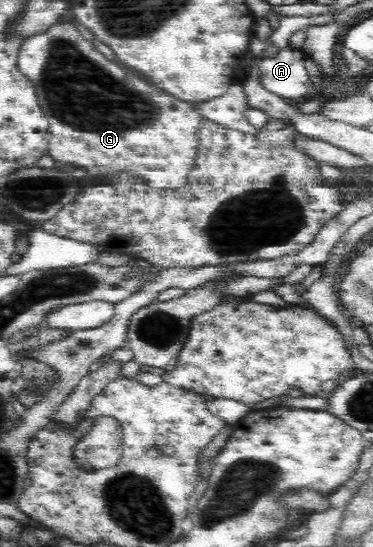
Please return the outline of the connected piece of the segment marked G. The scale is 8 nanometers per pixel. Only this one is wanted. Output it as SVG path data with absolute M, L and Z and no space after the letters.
M60 21L58 25L50 27L46 32L42 31L42 33L36 33L27 37L26 41L22 44L21 53L18 55L17 66L21 73L32 82L34 88L37 89L38 103L49 120L52 137L49 141L47 154L52 156L53 159L62 161L62 163L74 163L78 167L90 169L88 173L92 173L92 175L104 175L104 173L110 173L110 171L112 173L116 173L116 171L134 171L134 173L140 173L142 179L146 181L143 185L152 186L158 190L182 189L185 183L188 182L188 175L190 175L193 167L196 166L198 150L201 147L199 140L201 123L206 121L204 114L198 112L196 104L182 101L174 97L174 95L162 91L162 89L158 88L158 85L142 79L136 72L129 70L117 61L108 61L94 47L93 43L84 39L80 31L75 28L75 25L68 23L68 21Z

